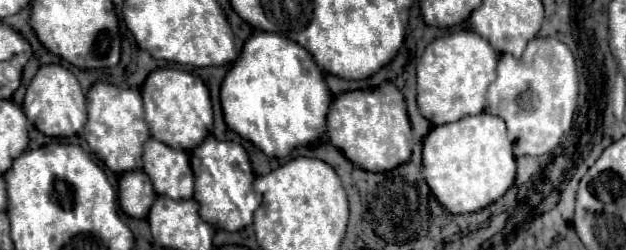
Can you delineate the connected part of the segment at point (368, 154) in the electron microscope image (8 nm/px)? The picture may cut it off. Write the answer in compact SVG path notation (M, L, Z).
M383 83L377 89L347 91L339 95L327 115L327 133L331 143L359 169L383 173L403 165L411 157L413 131L407 117L401 91L393 83Z

